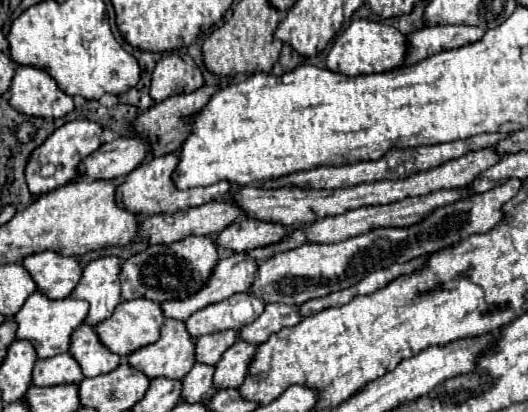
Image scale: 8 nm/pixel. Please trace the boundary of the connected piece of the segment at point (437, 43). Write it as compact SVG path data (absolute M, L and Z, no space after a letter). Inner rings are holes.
M428 25L408 35L408 55L404 65L418 63L440 51L456 49L482 39L484 29L474 25Z

